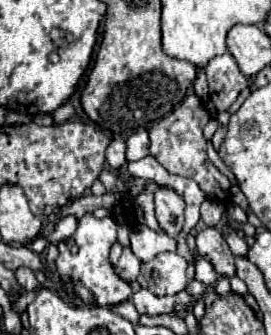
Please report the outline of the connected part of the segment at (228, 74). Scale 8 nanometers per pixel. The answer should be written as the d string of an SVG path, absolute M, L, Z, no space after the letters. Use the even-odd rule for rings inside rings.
M230 53L214 57L206 67L210 99L218 111L226 111L242 89L248 87L246 77L240 73L236 59Z

